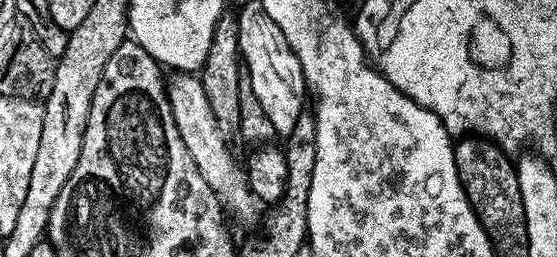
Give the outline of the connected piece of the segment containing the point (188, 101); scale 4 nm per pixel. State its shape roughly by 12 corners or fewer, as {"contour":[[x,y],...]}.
{"contour":[[192,73],[166,86],[202,181],[240,219],[257,204]]}

